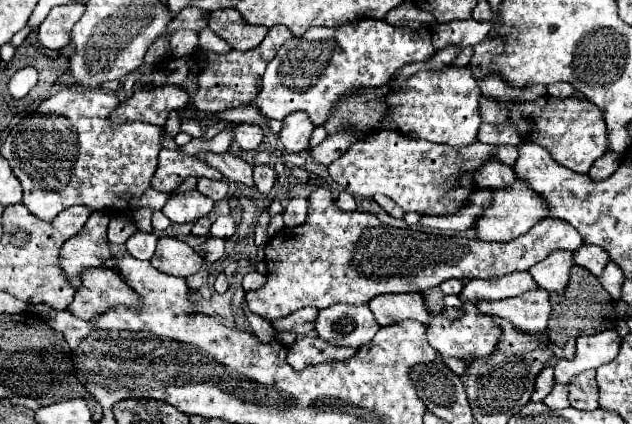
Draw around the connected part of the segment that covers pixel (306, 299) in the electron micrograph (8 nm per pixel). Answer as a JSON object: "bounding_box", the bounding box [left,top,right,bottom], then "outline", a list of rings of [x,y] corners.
{"bounding_box":[246,189,582,321],"outline":[[[316,189],[310,199],[308,199],[308,219],[304,225],[300,227],[292,227],[292,229],[282,229],[276,237],[272,237],[268,241],[268,247],[266,247],[266,267],[268,267],[268,273],[266,273],[266,285],[258,291],[248,291],[246,293],[246,307],[260,315],[262,319],[266,321],[276,321],[280,317],[286,317],[302,307],[318,307],[318,309],[326,309],[334,303],[352,303],[352,305],[358,305],[358,303],[368,303],[372,297],[376,295],[384,295],[384,293],[410,293],[410,291],[424,291],[424,289],[430,289],[430,287],[436,287],[440,285],[442,281],[450,279],[450,277],[456,277],[456,279],[492,279],[492,277],[502,277],[502,275],[508,275],[508,273],[514,273],[514,271],[528,271],[532,265],[536,265],[538,261],[546,259],[546,255],[550,255],[552,251],[556,249],[564,249],[564,251],[576,251],[578,247],[582,245],[582,237],[576,233],[576,229],[572,225],[568,225],[566,221],[562,219],[542,219],[538,221],[528,233],[508,241],[508,243],[482,243],[482,241],[476,241],[476,239],[464,239],[464,237],[448,237],[448,235],[428,235],[428,233],[422,233],[422,231],[412,231],[412,229],[394,229],[394,227],[386,227],[378,221],[376,215],[372,213],[366,213],[366,211],[352,211],[352,213],[344,213],[340,211],[336,205],[334,205],[334,199],[330,195],[328,189]]]}

